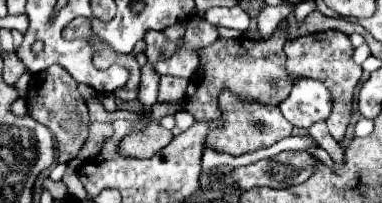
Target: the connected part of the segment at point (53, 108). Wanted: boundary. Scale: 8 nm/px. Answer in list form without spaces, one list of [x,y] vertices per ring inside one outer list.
[[[51,67],[47,71],[41,71],[39,75],[31,77],[27,105],[29,105],[29,115],[41,125],[49,127],[49,131],[55,135],[59,161],[69,163],[71,159],[75,159],[79,149],[87,141],[89,123],[91,123],[87,103],[77,91],[77,81],[73,81],[73,77],[69,77],[69,73],[65,73],[65,69],[61,67]]]

